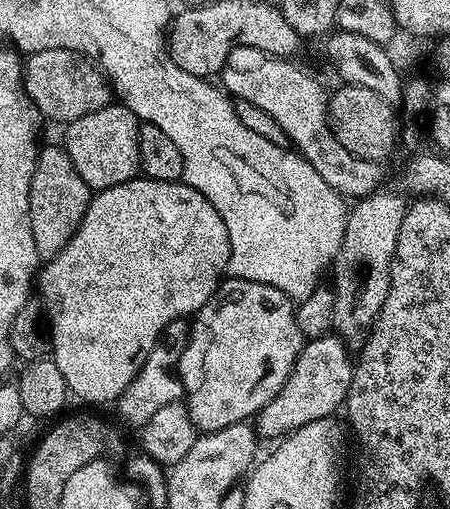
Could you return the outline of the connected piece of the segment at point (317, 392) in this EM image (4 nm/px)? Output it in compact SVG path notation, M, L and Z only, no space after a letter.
M329 333L322 338L305 342L302 353L296 358L294 369L279 393L264 406L254 419L254 430L261 440L276 441L292 434L302 425L331 418L347 402L355 364L344 340Z

